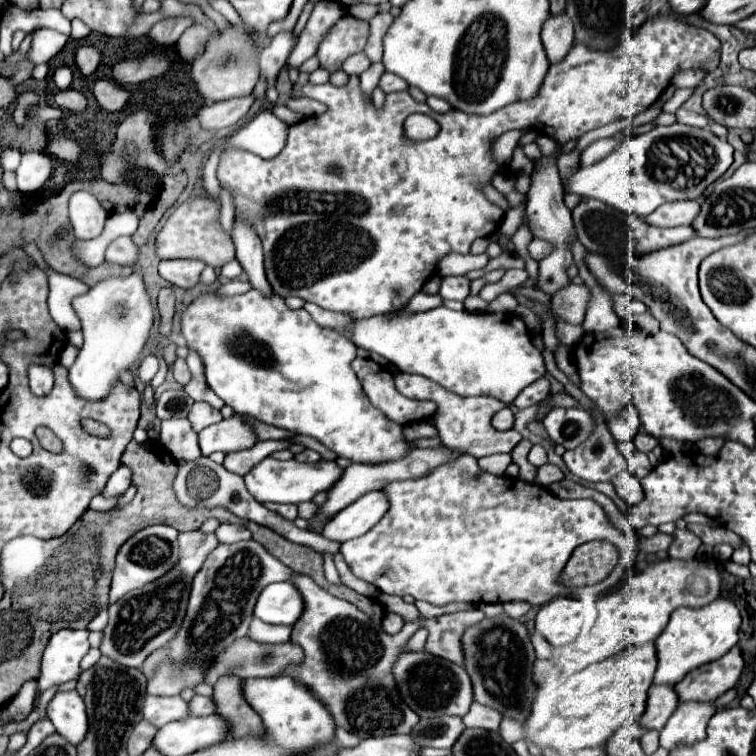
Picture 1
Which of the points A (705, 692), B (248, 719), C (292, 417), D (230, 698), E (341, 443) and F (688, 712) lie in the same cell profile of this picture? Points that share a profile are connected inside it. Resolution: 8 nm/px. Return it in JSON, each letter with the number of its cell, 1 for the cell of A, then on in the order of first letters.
{"A":1,"B":2,"C":3,"D":2,"E":3,"F":4}

